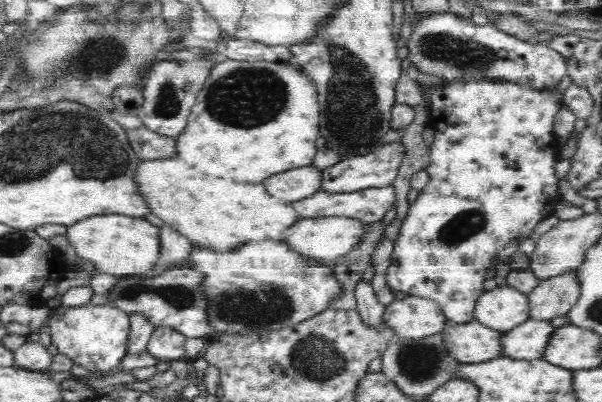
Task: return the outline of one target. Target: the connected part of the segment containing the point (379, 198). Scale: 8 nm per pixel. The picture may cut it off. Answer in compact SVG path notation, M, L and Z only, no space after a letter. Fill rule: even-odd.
M391 184L356 189L352 192L330 192L320 188L314 194L292 202L292 205L302 213L302 218L344 215L356 217L362 221L368 221L368 223L380 222L387 212L396 208L397 204L398 191Z

